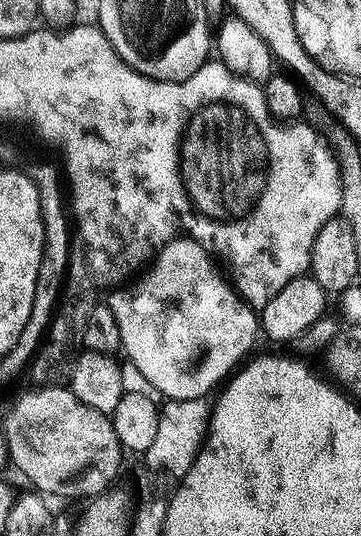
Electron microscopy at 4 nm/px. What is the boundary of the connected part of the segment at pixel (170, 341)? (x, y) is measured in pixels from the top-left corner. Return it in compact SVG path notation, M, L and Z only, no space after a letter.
M176 238L159 249L158 256L135 285L132 283L126 290L112 291L108 295L111 297L106 297L105 302L113 310L113 318L117 318L117 330L121 330L122 351L127 352L126 359L137 366L152 389L167 400L206 397L206 392L215 383L218 385L248 355L246 352L254 346L255 339L260 339L261 320L256 309L239 299L239 293L231 287L224 273L215 269L214 263L216 261L207 249L194 240Z

